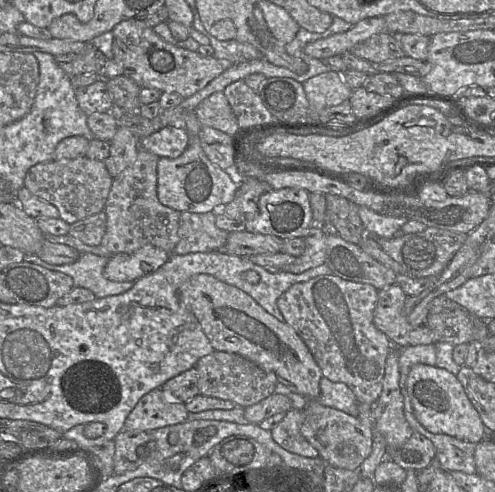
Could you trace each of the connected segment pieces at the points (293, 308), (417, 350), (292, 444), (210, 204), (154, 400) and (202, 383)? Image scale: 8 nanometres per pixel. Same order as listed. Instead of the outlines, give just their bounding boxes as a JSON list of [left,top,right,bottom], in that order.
[[277,274,394,404],[399,344,436,416],[271,408,320,457],[157,112,244,212],[123,388,187,431],[195,350,275,407]]

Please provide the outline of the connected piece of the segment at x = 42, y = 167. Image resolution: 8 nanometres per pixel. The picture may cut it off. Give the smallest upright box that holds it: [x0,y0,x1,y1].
[24,156,113,225]

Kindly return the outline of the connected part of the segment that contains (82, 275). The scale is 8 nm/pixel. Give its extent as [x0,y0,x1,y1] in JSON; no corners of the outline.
[25,252,134,298]

